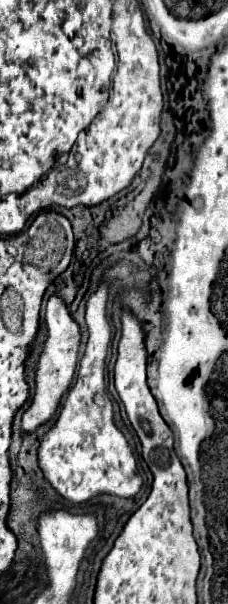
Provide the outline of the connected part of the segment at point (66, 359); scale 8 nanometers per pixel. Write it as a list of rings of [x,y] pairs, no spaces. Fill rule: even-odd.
[[[58,294],[50,296],[50,300],[46,304],[46,330],[48,330],[48,334],[44,340],[42,354],[38,358],[38,368],[36,368],[34,398],[22,414],[22,432],[26,432],[26,434],[32,434],[34,430],[44,426],[56,414],[62,396],[68,392],[68,388],[72,384],[76,364],[78,364],[78,348],[80,348],[80,338],[82,338],[80,326],[72,318],[64,298]]]

